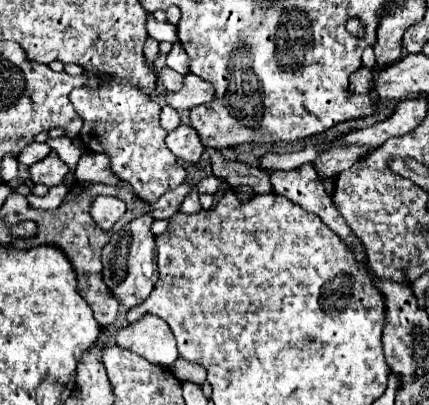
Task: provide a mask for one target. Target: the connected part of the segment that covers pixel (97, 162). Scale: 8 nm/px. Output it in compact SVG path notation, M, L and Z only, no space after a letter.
M84 152L78 160L78 166L76 166L74 174L76 174L78 182L96 182L96 184L108 184L108 186L120 186L132 190L129 183L120 180L112 172L108 156L102 156L98 152Z

